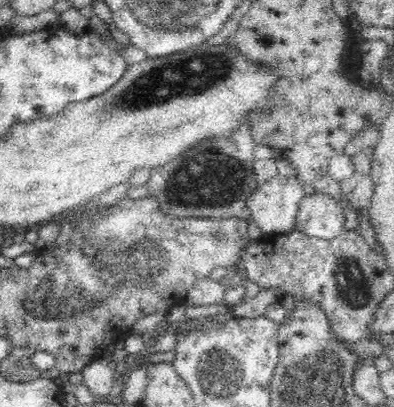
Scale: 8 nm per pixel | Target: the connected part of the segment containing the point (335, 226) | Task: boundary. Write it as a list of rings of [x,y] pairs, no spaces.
[[[305,194],[299,204],[294,229],[322,240],[332,240],[343,230],[347,220],[343,205],[329,194]]]

